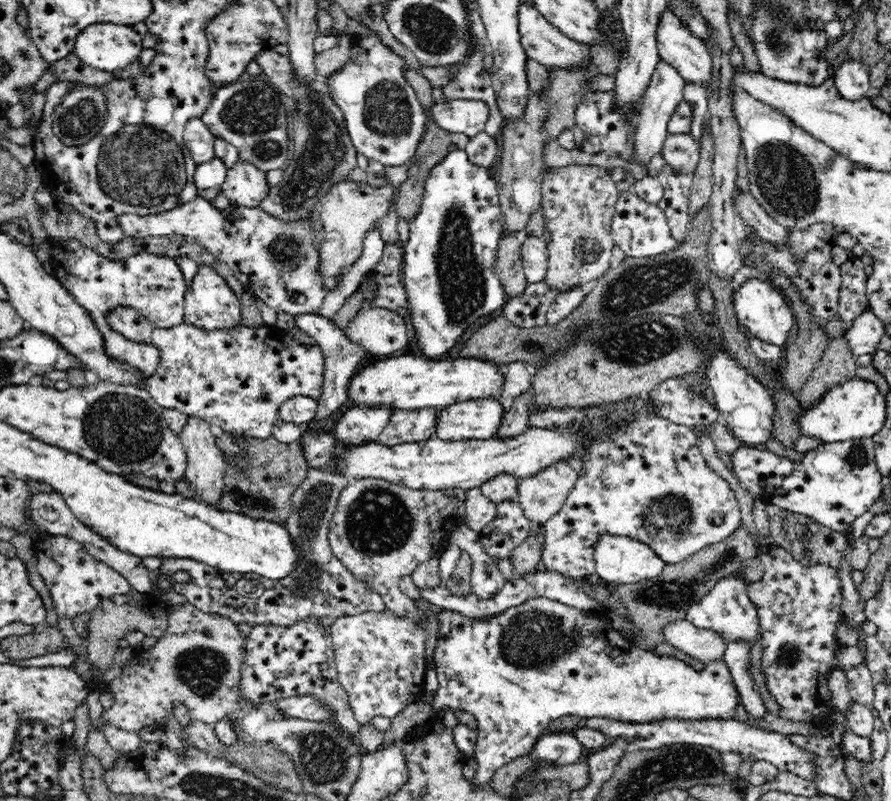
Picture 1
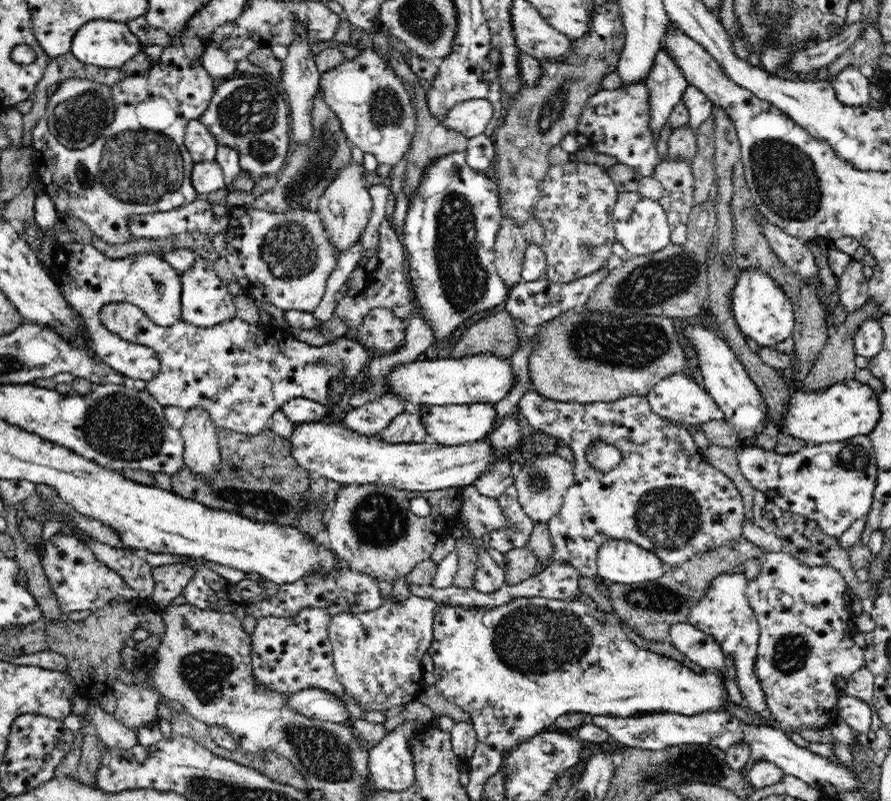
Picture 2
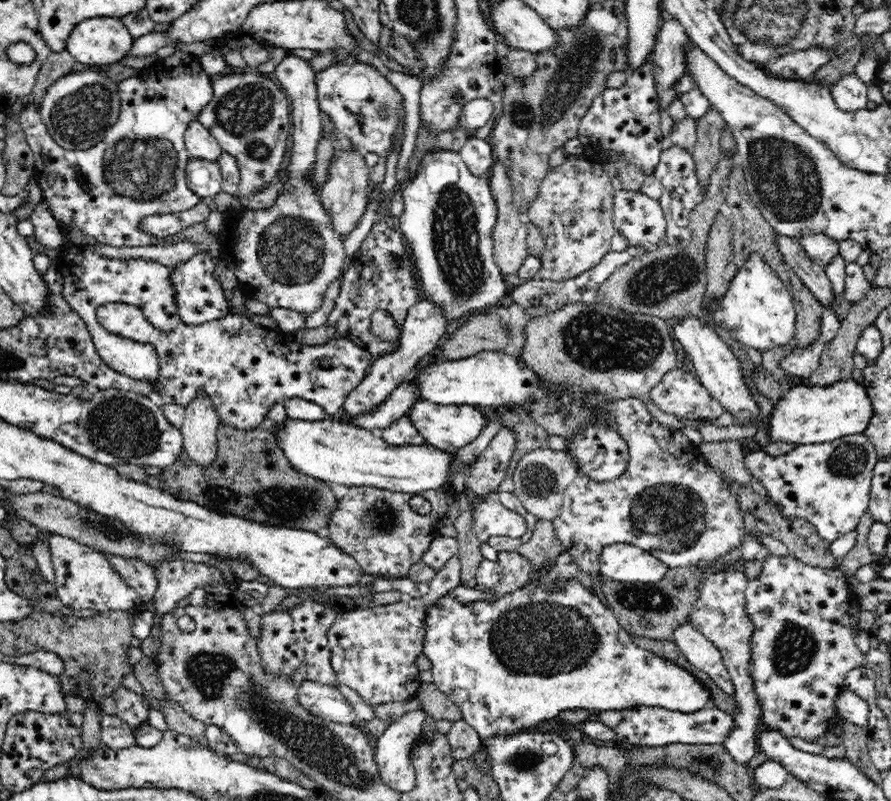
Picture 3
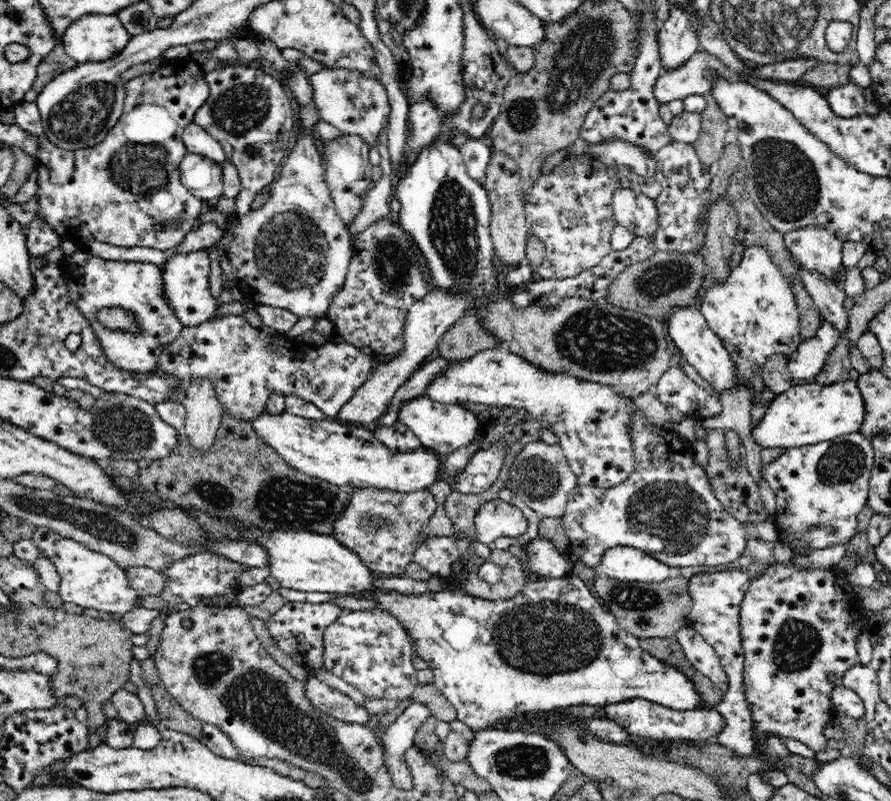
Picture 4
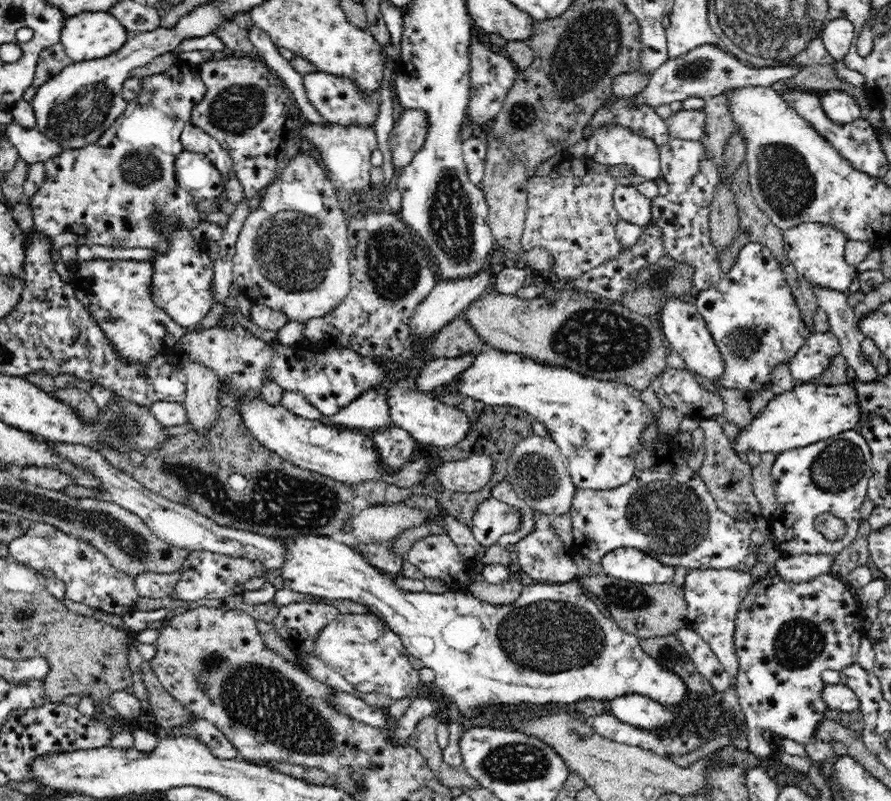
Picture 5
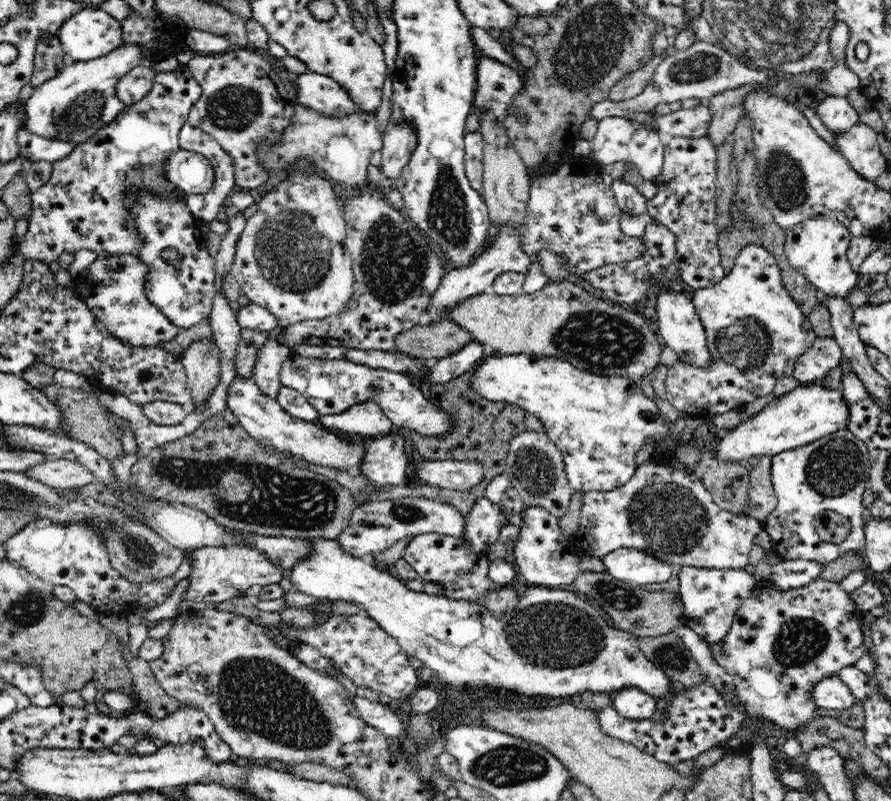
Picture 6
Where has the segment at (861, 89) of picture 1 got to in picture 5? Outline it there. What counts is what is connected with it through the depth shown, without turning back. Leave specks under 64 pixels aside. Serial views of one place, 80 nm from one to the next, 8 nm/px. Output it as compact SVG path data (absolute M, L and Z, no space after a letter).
M827 91L822 93L821 100L826 115L829 116L830 120L834 120L834 123L852 123L855 119L862 117L862 109L846 91Z

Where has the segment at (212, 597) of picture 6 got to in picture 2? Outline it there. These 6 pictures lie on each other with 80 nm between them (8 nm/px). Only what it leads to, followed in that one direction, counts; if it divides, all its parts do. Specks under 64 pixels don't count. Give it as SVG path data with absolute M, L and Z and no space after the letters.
M166 564L154 569L155 588L152 600L164 611L171 602L183 595L186 586L195 578L195 569L189 564Z

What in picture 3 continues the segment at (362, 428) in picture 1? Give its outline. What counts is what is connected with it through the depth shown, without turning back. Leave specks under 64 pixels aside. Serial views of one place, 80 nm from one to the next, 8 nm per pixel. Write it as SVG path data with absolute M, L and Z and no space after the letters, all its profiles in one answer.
M403 382L378 406L372 407L370 411L363 411L362 414L352 415L350 423L378 433L378 430L390 426L395 420L406 415L409 408L418 400L415 386Z

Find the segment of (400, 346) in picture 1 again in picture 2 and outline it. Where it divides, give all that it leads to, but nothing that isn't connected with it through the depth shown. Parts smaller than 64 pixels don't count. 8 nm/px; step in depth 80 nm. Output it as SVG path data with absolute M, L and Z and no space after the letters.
M383 309L368 313L362 318L362 324L355 330L347 332L347 338L358 341L366 350L373 355L393 353L405 344L407 321L396 318L390 309Z

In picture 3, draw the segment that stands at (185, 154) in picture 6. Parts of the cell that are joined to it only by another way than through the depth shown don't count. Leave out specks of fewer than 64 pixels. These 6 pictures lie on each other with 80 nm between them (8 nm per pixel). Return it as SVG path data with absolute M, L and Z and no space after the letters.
M191 158L186 173L189 189L205 201L209 202L222 190L223 178L217 161Z

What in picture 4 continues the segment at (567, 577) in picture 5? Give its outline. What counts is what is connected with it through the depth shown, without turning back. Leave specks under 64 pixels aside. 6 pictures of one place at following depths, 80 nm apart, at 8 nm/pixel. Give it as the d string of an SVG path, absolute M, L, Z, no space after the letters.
M536 537L526 543L526 568L538 577L565 578L571 576L573 566L563 552L558 551L552 541L544 537Z

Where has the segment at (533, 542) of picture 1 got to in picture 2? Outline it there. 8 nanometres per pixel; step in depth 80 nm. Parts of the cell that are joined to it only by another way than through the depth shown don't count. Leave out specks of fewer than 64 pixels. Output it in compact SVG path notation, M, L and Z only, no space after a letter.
M526 546L514 548L503 554L504 563L502 565L505 571L505 584L516 585L524 580L528 580L536 572L538 559L534 555L534 551L526 549Z

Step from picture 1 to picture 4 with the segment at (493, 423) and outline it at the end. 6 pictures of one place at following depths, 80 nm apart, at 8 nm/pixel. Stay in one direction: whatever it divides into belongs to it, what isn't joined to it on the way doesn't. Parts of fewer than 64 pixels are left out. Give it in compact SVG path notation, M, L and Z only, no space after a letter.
M424 395L401 406L397 420L404 423L419 439L423 447L437 450L440 454L451 453L476 438L479 430L477 416L460 404L436 402Z

